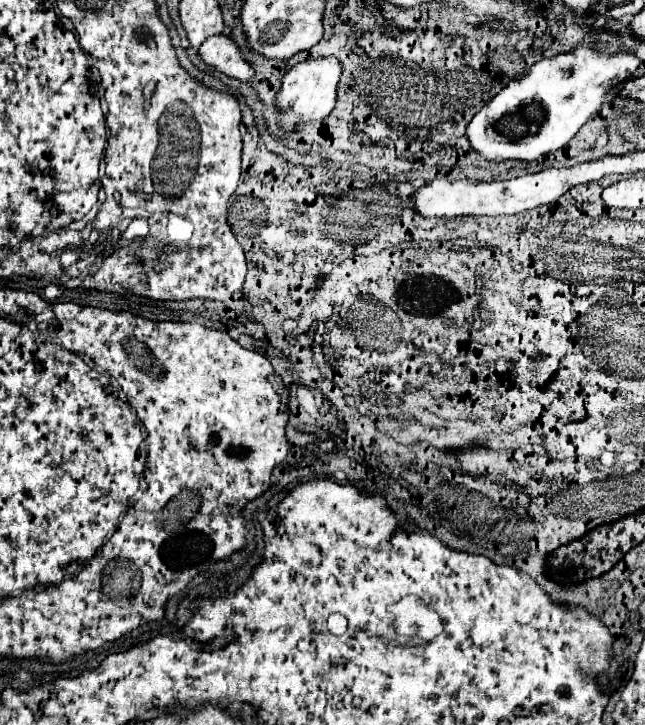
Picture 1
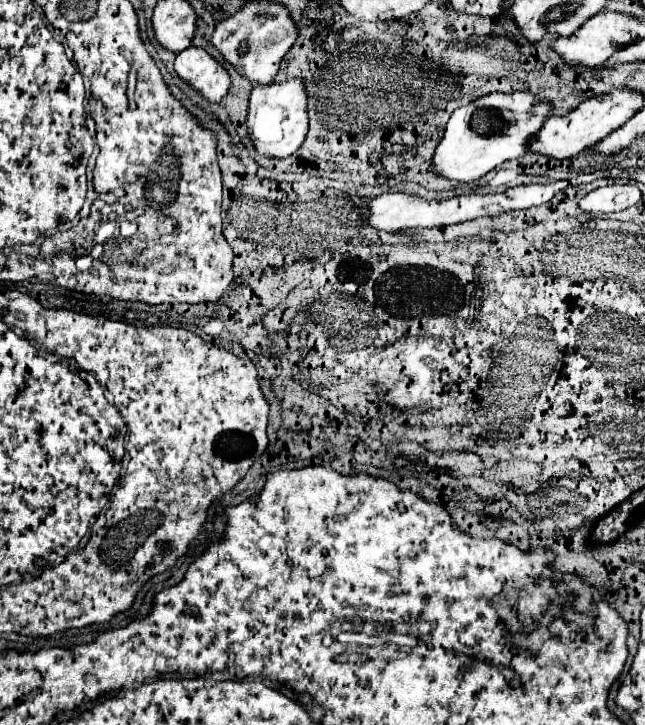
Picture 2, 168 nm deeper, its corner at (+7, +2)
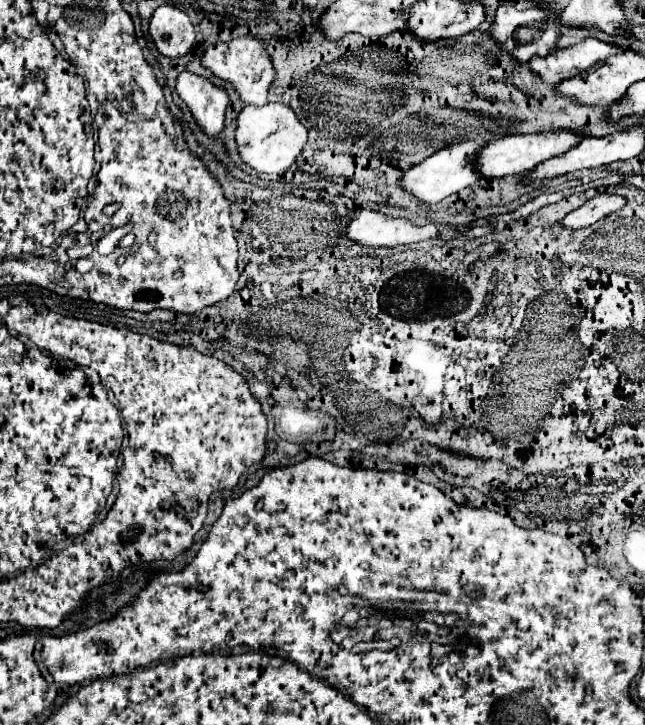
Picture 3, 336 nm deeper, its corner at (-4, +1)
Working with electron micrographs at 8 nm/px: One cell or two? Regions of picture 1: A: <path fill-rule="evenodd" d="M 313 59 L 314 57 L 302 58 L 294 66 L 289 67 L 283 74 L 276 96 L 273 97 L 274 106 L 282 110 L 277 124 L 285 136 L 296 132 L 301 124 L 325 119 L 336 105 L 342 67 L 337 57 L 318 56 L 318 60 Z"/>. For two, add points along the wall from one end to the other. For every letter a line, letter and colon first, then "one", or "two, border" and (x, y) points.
A: one

